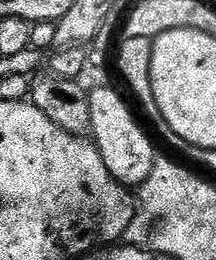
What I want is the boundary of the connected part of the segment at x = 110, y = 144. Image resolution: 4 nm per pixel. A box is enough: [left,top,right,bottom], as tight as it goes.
[91,88,155,189]

